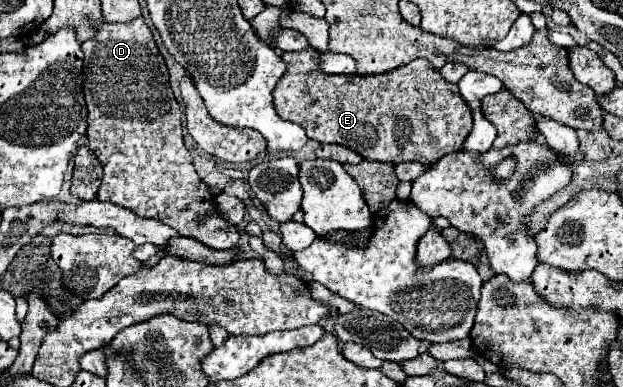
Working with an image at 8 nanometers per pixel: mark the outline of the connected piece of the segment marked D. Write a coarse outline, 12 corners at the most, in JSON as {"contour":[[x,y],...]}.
{"contour":[[144,20],[82,50],[96,198],[208,248],[240,234],[182,140]]}

